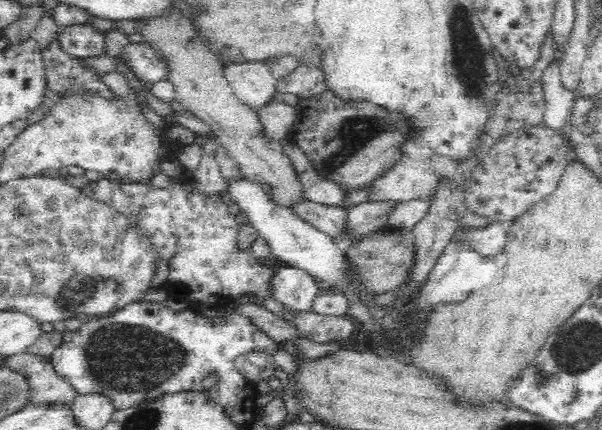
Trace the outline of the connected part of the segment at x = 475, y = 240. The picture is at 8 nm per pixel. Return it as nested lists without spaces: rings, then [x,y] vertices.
[[[492,223],[486,227],[472,229],[468,233],[458,230],[458,241],[462,241],[466,247],[472,247],[478,255],[494,255],[502,249],[506,243],[506,224]]]

